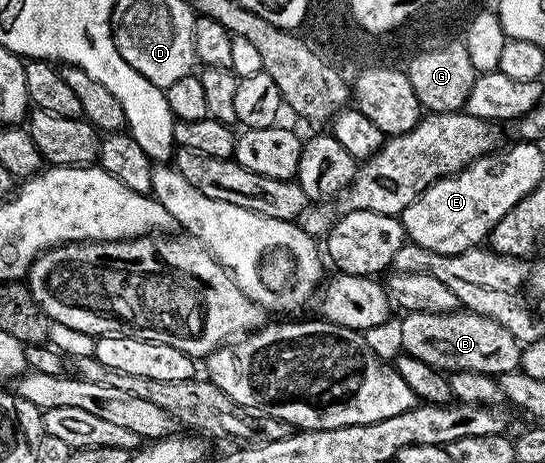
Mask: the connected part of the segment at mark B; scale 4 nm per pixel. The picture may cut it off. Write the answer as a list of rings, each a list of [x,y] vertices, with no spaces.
[[[466,308],[450,310],[448,314],[437,312],[407,312],[401,318],[401,344],[402,353],[417,356],[417,360],[425,360],[435,370],[444,372],[461,371],[483,373],[492,376],[501,374],[514,374],[520,369],[519,356],[521,343],[497,320],[484,314],[475,314]]]

